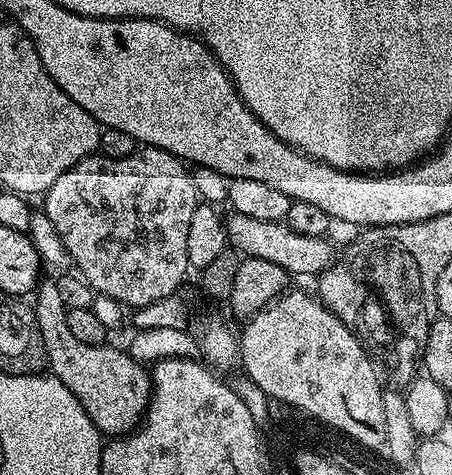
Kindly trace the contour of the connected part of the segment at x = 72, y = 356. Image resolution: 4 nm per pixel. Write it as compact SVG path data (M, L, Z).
M46 280L35 289L34 309L51 375L57 376L62 386L66 386L66 390L70 390L70 394L78 398L94 426L105 437L115 438L133 431L144 419L148 401L152 399L152 377L149 369L136 361L123 347L111 348L111 343L108 342L78 342L68 325L68 314L58 294L56 280Z

